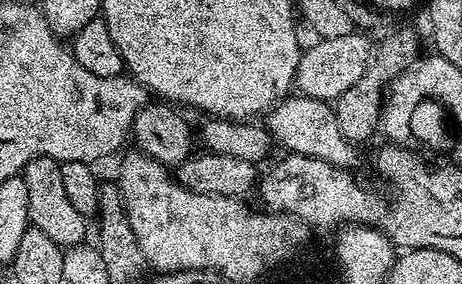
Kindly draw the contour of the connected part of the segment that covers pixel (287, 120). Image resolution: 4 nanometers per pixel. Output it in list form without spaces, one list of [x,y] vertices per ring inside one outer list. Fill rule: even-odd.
[[[298,93],[297,98],[286,96],[264,115],[263,125],[273,137],[274,143],[281,142],[291,154],[302,154],[319,160],[327,160],[332,166],[354,168],[361,162],[361,154],[354,143],[348,142],[339,132],[337,111],[332,105],[318,98],[308,98]]]

